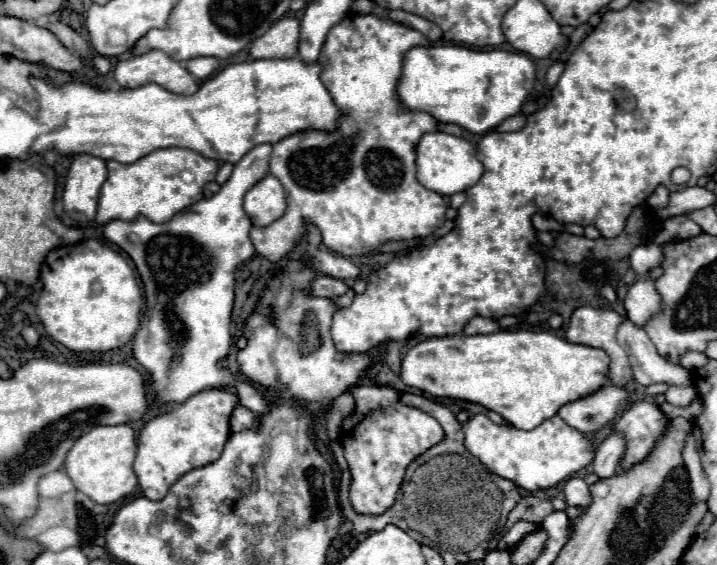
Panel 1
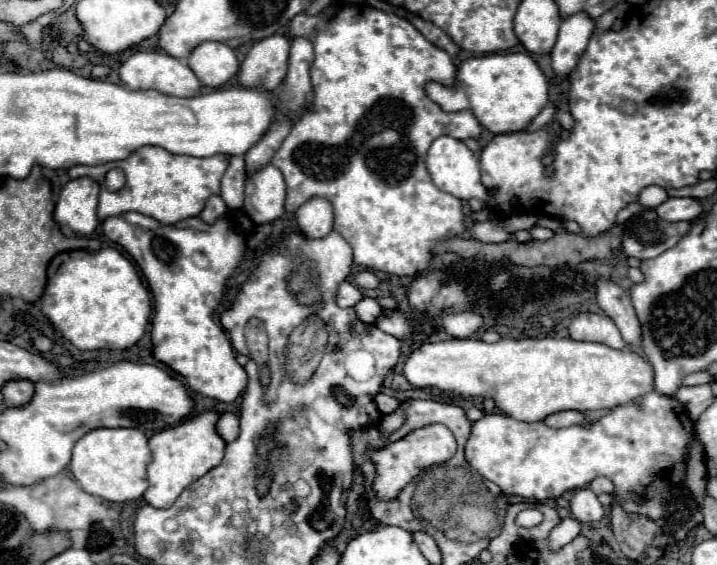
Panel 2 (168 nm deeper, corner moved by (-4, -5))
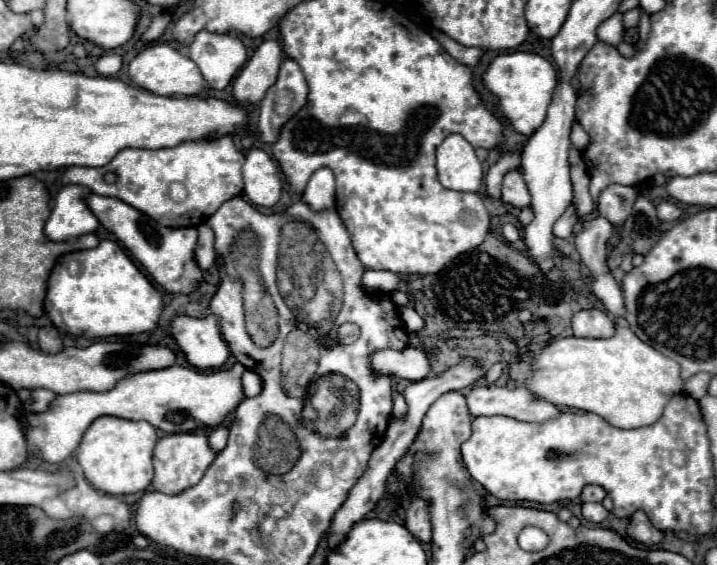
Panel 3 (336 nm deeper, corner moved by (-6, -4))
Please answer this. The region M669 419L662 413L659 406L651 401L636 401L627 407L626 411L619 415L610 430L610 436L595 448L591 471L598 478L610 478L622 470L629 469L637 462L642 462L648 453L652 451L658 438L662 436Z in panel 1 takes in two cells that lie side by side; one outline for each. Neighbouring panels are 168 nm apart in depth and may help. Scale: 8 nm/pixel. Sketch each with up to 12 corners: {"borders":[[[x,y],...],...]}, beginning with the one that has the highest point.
{"borders":[[[636,401],[611,430],[626,439],[622,470],[642,462],[669,419],[651,401]],[[610,430],[595,448],[591,471],[598,478],[619,472],[626,439]]]}

